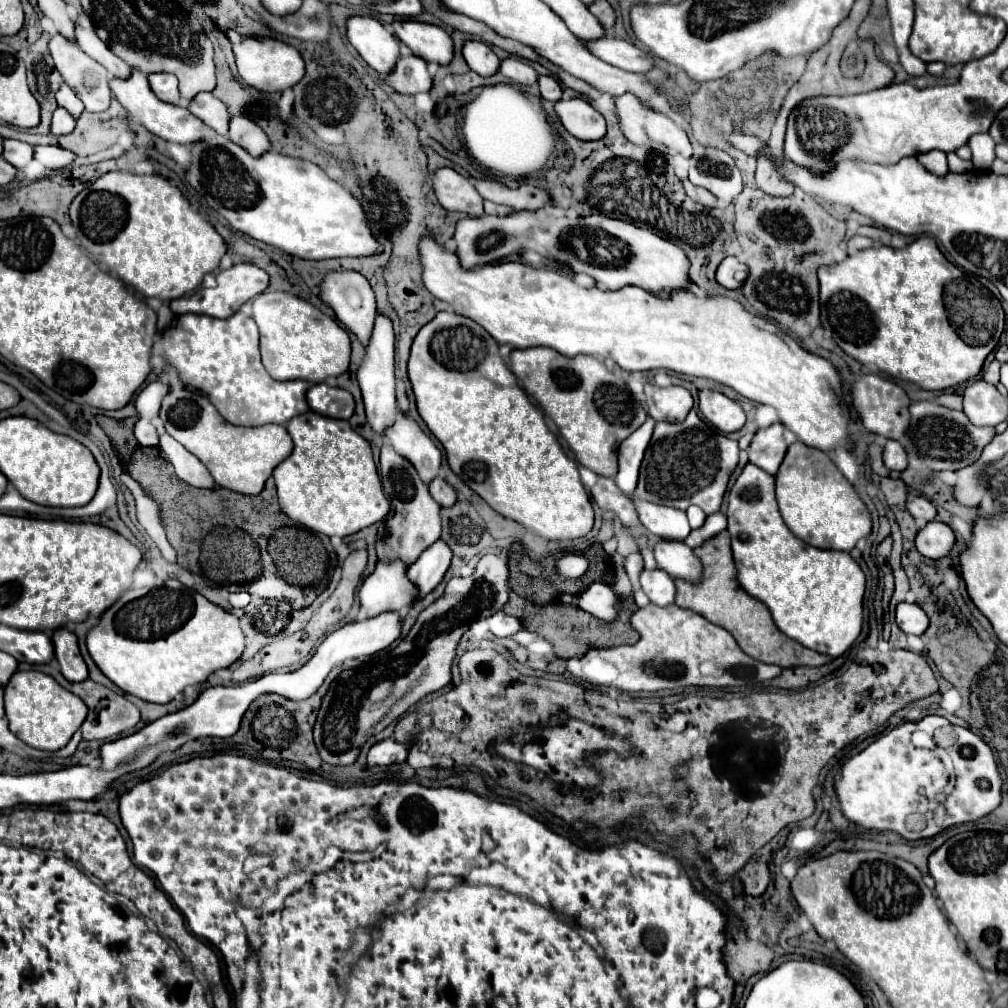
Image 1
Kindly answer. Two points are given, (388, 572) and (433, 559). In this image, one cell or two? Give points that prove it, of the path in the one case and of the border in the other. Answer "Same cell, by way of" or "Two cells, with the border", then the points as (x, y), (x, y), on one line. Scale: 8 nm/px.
Two cells, with the border (408, 568), (407, 579), (411, 581), (411, 583), (415, 585), (415, 587), (417, 588), (417, 598)

